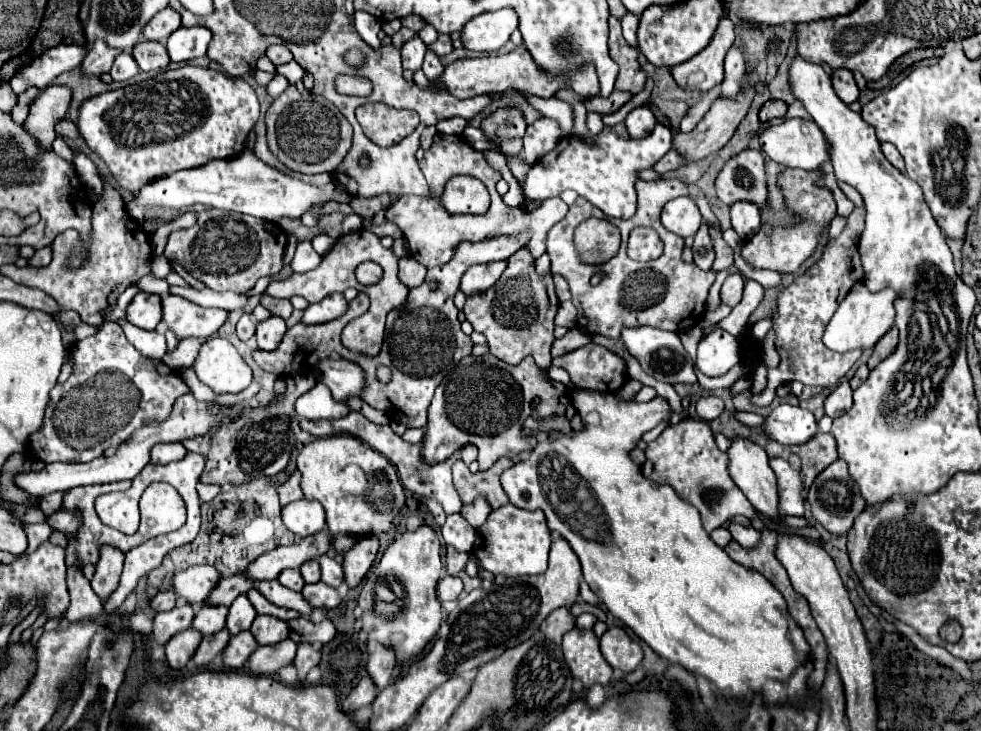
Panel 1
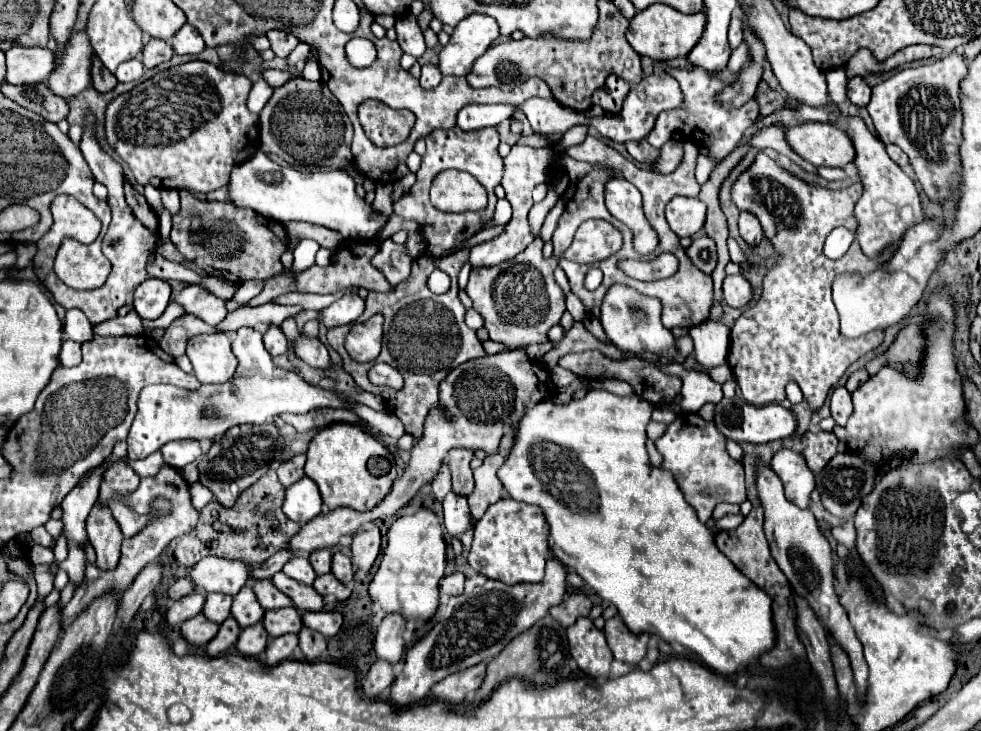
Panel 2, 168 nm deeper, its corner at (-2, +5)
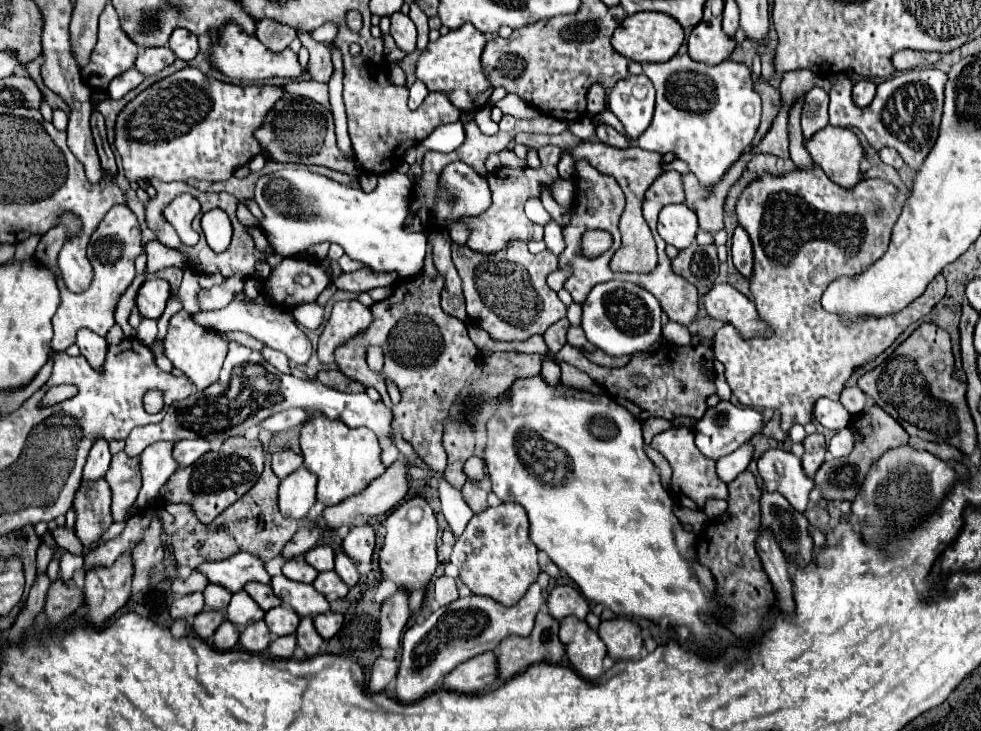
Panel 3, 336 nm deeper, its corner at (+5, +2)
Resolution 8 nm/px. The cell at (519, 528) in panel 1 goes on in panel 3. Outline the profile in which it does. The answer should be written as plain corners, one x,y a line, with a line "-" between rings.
501,503
495,509
489,507
477,515
473,515
473,519
467,523
465,531
453,545
451,563
459,567
459,579
463,581
463,585
467,585
471,589
473,595
491,597
493,601
497,601
505,607
513,607
525,595
529,585
537,581
537,575
541,571
537,565
537,547
529,539
529,521
527,521
525,509
517,503

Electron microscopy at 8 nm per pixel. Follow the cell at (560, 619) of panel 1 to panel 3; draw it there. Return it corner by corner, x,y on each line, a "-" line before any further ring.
557,585
547,597
547,607
549,607
549,613
557,621
561,621
567,615
575,615
579,619
585,619
585,615
589,613
587,599
583,595
579,595
569,585

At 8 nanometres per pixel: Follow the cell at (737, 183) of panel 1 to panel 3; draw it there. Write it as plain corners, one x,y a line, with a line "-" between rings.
813,165
811,169
795,169
795,171
791,171
791,173
785,175
785,177
765,175
765,177
761,177
761,179
757,179
757,181
753,181
753,183
749,183
749,185
745,187
745,191
743,191
743,195
741,195
741,199
739,199
739,203
737,203
737,217
739,217
741,227
747,231
747,235
749,235
749,239
751,239
751,243
753,243
755,269
753,269
753,275
751,275
751,293
753,293
753,301
755,301
755,307
757,307
761,319
767,321
767,323
775,329
775,335
769,337
769,339
759,339
759,337
757,337
757,339
745,341
745,339
741,339
741,337
737,335
737,331
733,329
733,325
723,325
723,327
717,331
717,335
715,335
713,351
715,351
717,361
723,363
723,375
725,375
727,385
731,387
731,393
733,393
743,405
747,405
747,407
755,407
755,409
777,409
777,411
781,413
781,431
783,431
785,435
789,435
789,429
791,429
795,423
805,425
805,423
809,423
809,421
813,419
813,417
811,417
811,409
813,409
813,403
815,403
817,399
827,397
827,399
837,401
839,395
841,395
841,391
843,391
843,387
845,387
845,381
853,375
853,371
855,371
857,367
863,367
865,363
869,363
871,359
875,359
877,355
881,355
881,353
883,353
883,351
885,351
885,349
887,349
887,347
889,347
913,321
925,317
925,315
931,311
931,307
937,305
937,303
943,299
943,295
945,295
945,277
939,273
939,275
931,281
931,285
925,289
925,293
923,293
919,299
915,299
911,305
907,305
905,309
901,309
897,315
885,315
885,317
881,317
881,319
861,319
861,333
859,333
859,329
855,329
855,325
841,323
841,317
839,317
839,315
833,315
833,313
829,313
829,311
825,311
825,309
821,307
821,295
823,295
825,287
829,287
829,283
831,283
833,279
861,275
861,271
865,271
865,267
871,267
871,265
887,251
889,237
891,237
891,229
893,229
893,225
895,225
899,213
901,213
901,205
895,201
895,185
891,185
891,183
887,183
887,181
883,181
883,179
863,179
859,185
855,185
853,189
847,191
847,189
841,189
839,185
831,183
831,179
829,179
817,165

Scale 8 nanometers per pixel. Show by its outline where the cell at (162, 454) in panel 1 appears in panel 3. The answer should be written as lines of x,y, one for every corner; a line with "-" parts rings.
187,439
187,441
177,441
175,443
173,457
179,465
193,465
207,451
211,451
209,441
205,441
205,439

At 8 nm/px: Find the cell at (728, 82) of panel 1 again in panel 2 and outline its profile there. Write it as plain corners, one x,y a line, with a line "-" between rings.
740,8
734,10
730,30
728,30
728,42
730,42
732,50
736,50
744,42
744,36
742,36
742,10

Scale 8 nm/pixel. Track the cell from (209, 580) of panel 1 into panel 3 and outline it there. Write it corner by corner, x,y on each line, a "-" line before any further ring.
237,553
229,559
217,561
217,563
203,563
199,567
209,579
209,583
221,583
231,593
237,593
243,589
249,581
269,583
271,577
263,567
263,561
259,557
253,557
251,553

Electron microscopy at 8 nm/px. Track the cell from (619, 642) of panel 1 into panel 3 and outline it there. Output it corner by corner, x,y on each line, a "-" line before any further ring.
629,619
601,621
599,635
607,645
607,653
613,659
637,659
643,647
641,627

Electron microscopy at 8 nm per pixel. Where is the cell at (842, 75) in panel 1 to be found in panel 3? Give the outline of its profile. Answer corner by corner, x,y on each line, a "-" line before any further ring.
859,81
857,85
853,85
853,101
859,107
867,107
873,101
873,97
875,97
875,89
877,89
875,83
871,83
871,81

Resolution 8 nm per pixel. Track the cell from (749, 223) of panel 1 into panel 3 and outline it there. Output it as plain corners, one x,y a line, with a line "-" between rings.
737,227
731,241
733,241
731,243
733,265
743,277
749,279
753,273
753,249
751,249
751,241
749,241
747,231
743,227

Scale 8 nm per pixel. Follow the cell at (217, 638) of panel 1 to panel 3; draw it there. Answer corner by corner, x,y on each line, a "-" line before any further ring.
225,619
225,621
219,625
219,631
213,635
213,645
215,645
217,649
221,649
221,651
233,649
233,647
239,643
239,633
241,633
241,629

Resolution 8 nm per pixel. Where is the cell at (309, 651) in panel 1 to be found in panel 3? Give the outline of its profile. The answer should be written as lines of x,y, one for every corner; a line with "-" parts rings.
303,617
299,623
299,629
297,629
297,645
311,657
311,655
317,655
321,643
323,643
323,639
317,633
317,629
313,627
313,617

